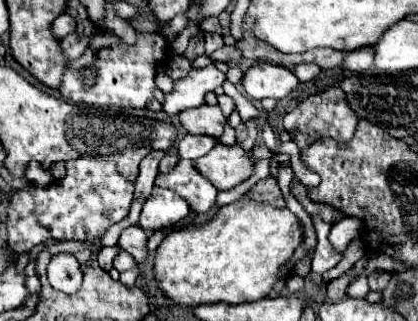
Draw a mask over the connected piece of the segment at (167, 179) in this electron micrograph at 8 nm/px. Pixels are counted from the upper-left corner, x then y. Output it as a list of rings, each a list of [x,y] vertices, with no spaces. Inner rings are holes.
[[[191,160],[177,162],[177,166],[167,174],[159,172],[155,178],[155,186],[169,188],[185,198],[193,212],[207,212],[217,200],[215,186],[193,168]]]

